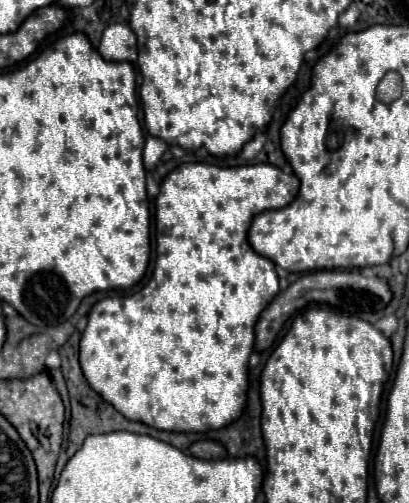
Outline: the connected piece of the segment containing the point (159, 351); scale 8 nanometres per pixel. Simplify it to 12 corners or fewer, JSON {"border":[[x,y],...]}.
{"border":[[183,164],[155,200],[157,264],[99,300],[91,388],[157,430],[247,402],[279,294],[247,230],[301,182]]}

